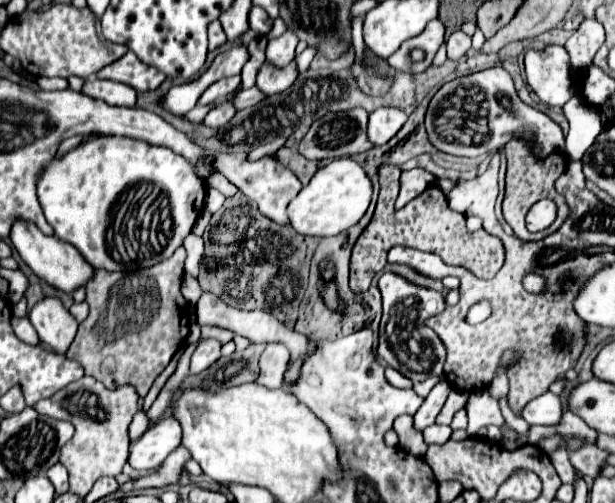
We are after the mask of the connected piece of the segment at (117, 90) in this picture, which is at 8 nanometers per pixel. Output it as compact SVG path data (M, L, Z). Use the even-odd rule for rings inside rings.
M86 79L80 93L88 95L92 99L102 99L108 105L118 105L118 107L134 107L136 105L136 91L130 85L124 85L118 81Z

